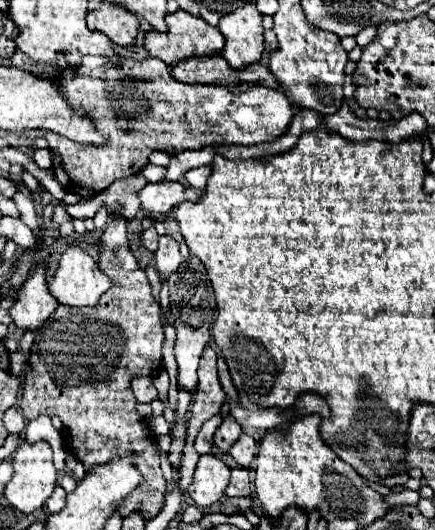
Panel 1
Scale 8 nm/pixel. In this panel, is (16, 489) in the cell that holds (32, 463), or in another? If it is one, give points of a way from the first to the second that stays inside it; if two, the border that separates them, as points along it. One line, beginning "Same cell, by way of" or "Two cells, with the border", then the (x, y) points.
Same cell, by way of (22, 476)

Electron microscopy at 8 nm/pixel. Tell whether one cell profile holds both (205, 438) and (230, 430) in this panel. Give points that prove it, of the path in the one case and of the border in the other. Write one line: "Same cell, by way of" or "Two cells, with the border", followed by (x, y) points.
Two cells, with the border (214, 446), (213, 444), (216, 431), (220, 428), (220, 425), (223, 421), (223, 416), (221, 412)

